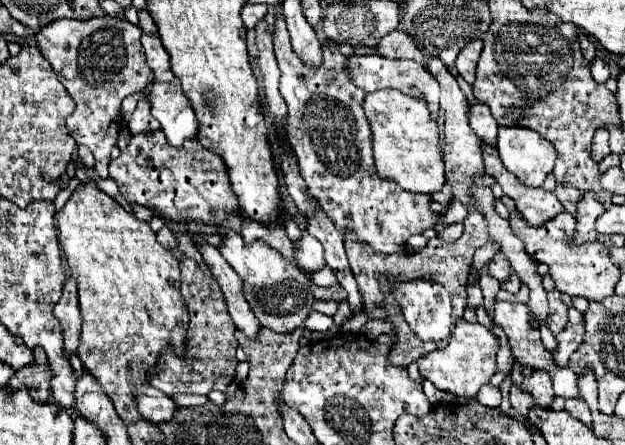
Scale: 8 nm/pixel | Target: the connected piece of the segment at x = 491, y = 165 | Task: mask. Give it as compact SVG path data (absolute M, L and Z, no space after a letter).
M482 148L482 150L486 172L498 180L504 194L508 194L514 200L516 210L524 216L524 220L530 226L546 224L548 220L552 220L556 214L562 212L562 204L558 202L554 192L522 184L516 176L510 176L510 172L506 172L502 160L498 160L496 148Z

